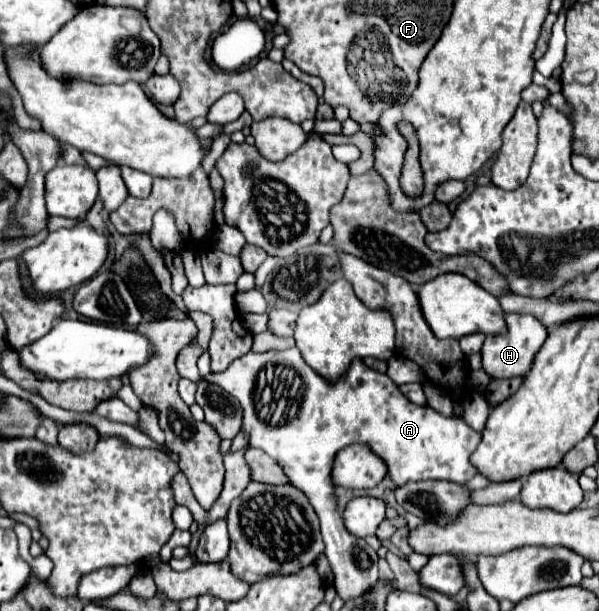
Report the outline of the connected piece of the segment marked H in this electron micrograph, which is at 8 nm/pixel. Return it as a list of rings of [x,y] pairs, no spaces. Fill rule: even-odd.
[[[507,314],[505,322],[507,322],[507,334],[487,336],[481,350],[483,370],[491,378],[513,378],[529,372],[533,366],[535,354],[539,352],[539,348],[547,338],[547,328],[531,314]]]

